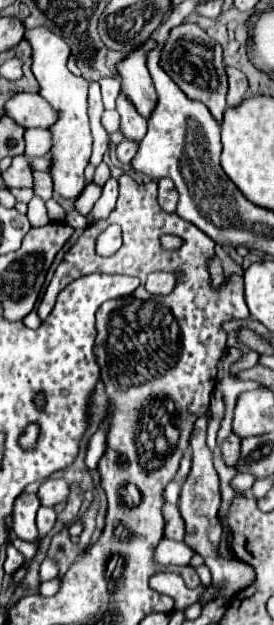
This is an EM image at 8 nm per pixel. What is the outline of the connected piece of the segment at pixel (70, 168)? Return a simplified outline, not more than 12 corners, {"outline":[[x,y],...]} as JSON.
{"outline":[[28,28],[48,128],[54,192],[76,200],[92,154],[88,82],[66,68],[68,44]]}

